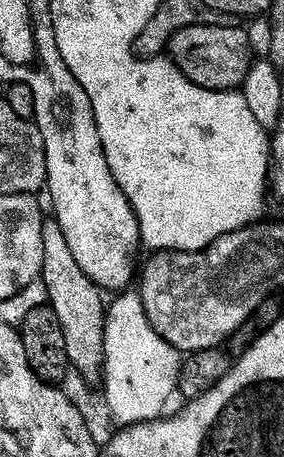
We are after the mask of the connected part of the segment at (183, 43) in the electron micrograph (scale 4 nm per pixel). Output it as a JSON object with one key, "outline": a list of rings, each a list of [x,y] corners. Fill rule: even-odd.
{"outline":[[[225,23],[187,26],[177,30],[169,42],[169,57],[194,85],[224,91],[238,90],[253,62],[251,41],[246,31]]]}

